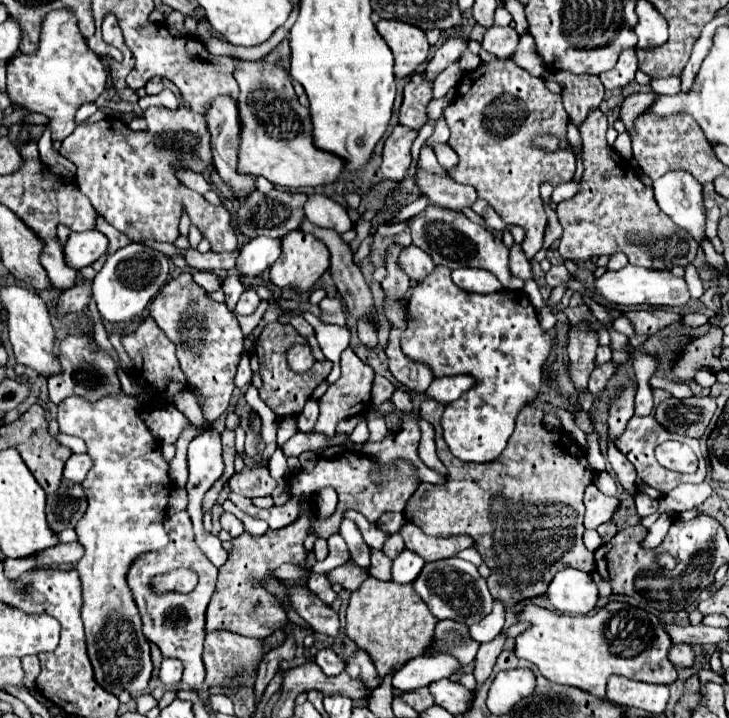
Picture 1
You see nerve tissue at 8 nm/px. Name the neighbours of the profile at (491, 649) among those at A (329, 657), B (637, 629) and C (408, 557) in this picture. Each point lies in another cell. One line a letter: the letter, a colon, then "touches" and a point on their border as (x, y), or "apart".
A: apart
B: touches (522, 630)
C: apart

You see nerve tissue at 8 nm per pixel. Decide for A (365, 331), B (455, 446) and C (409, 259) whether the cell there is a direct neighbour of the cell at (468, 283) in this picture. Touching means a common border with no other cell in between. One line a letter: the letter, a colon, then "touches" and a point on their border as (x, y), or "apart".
A: apart
B: touches (471, 291)
C: apart

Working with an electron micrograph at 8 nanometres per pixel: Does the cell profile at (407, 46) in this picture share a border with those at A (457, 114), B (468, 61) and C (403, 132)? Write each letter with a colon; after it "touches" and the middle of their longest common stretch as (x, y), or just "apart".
A: apart
B: apart
C: apart

